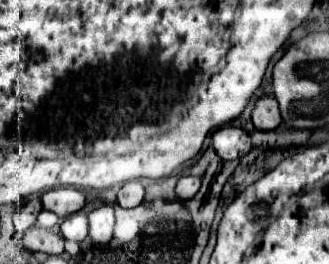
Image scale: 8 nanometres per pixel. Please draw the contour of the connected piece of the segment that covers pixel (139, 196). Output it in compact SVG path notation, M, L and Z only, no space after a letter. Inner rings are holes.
M132 181L132 183L126 183L120 191L118 191L118 205L124 207L124 209L132 209L132 207L138 207L144 199L144 187L138 183L138 181Z

